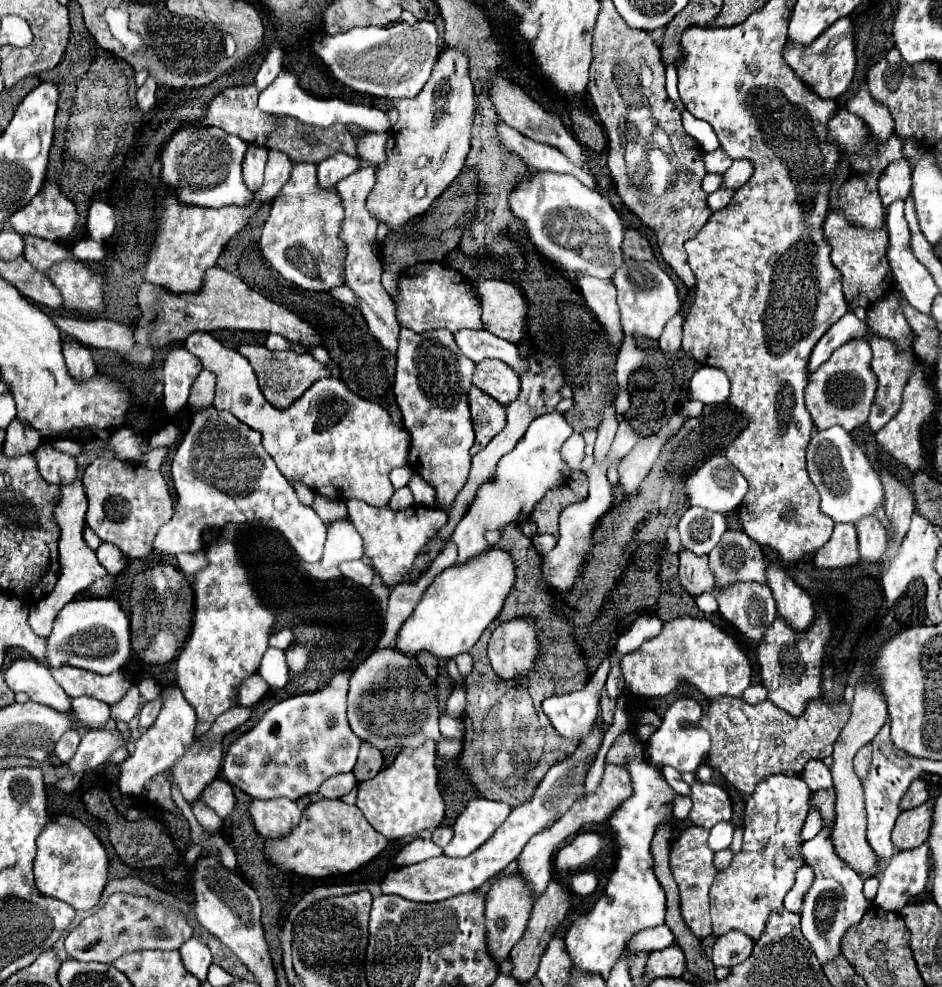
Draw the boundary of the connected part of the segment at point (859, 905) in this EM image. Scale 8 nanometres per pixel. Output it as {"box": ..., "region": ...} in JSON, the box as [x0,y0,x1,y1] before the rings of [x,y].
{"box":[802,828,872,964],"region":[[[822,828],[812,840],[808,840],[802,846],[802,856],[808,866],[814,868],[814,884],[804,896],[804,908],[802,908],[802,934],[810,942],[812,952],[820,960],[820,964],[830,964],[842,950],[842,938],[844,932],[852,924],[858,924],[858,920],[864,916],[864,912],[872,906],[870,900],[862,894],[862,878],[856,876],[856,872],[838,858],[834,852],[834,846],[830,842],[832,828]]]}

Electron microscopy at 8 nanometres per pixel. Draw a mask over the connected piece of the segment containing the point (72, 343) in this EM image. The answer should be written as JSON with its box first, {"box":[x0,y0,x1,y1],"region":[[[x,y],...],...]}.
{"box":[64,336,96,382],"region":[[[72,336],[64,338],[64,360],[66,360],[68,372],[78,382],[90,380],[96,374],[96,366],[94,366],[90,350],[82,346],[78,340],[74,340]]]}

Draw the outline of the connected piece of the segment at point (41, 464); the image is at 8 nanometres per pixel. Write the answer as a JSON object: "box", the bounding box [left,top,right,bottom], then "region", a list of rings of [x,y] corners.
{"box":[34,444,78,486],"region":[[[50,444],[38,446],[38,450],[34,454],[36,454],[38,470],[46,482],[64,486],[64,484],[72,484],[76,480],[76,474],[78,474],[76,456],[58,452],[58,450],[50,448]]]}

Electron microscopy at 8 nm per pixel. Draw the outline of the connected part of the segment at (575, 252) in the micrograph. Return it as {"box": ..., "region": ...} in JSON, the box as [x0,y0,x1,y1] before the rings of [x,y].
{"box":[508,172,622,280],"region":[[[532,172],[526,180],[516,184],[516,188],[510,192],[508,204],[516,220],[524,224],[526,236],[534,248],[548,260],[564,266],[568,272],[580,270],[610,280],[614,270],[622,266],[622,220],[604,196],[588,190],[574,176]]]}

